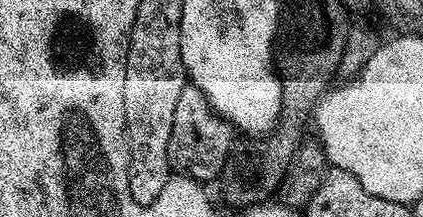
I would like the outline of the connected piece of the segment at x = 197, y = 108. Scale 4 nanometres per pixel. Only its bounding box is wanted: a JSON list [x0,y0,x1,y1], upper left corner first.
[168,83,235,183]

